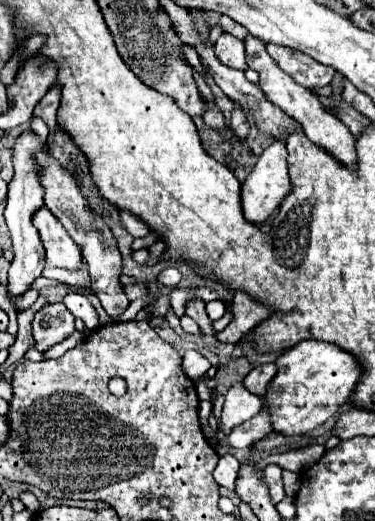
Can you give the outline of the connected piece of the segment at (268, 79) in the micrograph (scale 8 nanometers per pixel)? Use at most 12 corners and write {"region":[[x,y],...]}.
{"region":[[247,36],[247,64],[259,88],[345,166],[357,162],[355,138],[311,90],[293,82]]}

